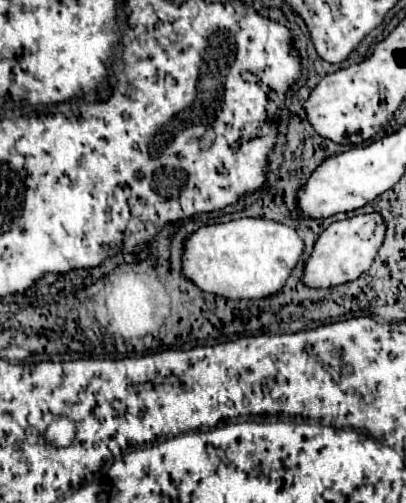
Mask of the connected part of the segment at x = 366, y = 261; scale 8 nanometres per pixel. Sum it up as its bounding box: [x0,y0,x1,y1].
[303,212,387,288]

